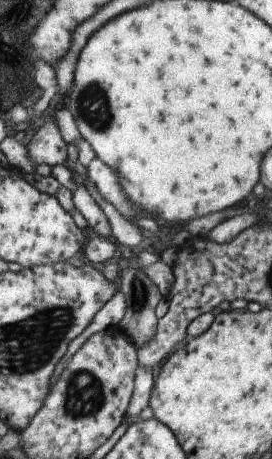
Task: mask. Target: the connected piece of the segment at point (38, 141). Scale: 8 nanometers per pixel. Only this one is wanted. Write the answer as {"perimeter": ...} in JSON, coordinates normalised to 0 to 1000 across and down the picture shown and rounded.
{"perimeter":[[[176,259],[165,272],[125,294],[118,312],[103,316],[114,344],[147,357],[254,359],[250,307],[228,294],[213,259]]]}

